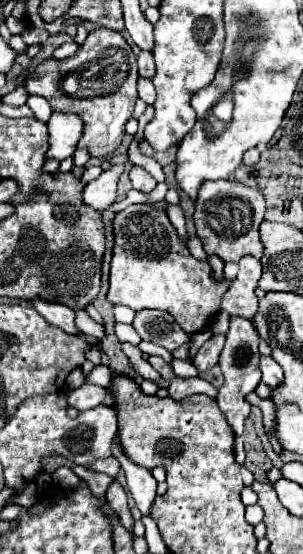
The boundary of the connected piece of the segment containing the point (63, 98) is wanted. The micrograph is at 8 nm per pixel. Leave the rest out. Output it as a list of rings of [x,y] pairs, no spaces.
[[[97,28],[87,36],[85,44],[79,48],[75,56],[65,60],[55,60],[55,58],[43,60],[35,68],[35,74],[25,80],[25,90],[27,94],[43,96],[55,112],[77,114],[83,120],[83,134],[79,138],[77,148],[87,150],[91,158],[105,158],[107,154],[119,148],[121,138],[125,134],[125,124],[131,118],[131,112],[137,100],[137,60],[131,46],[125,42],[125,38],[119,32]]]

